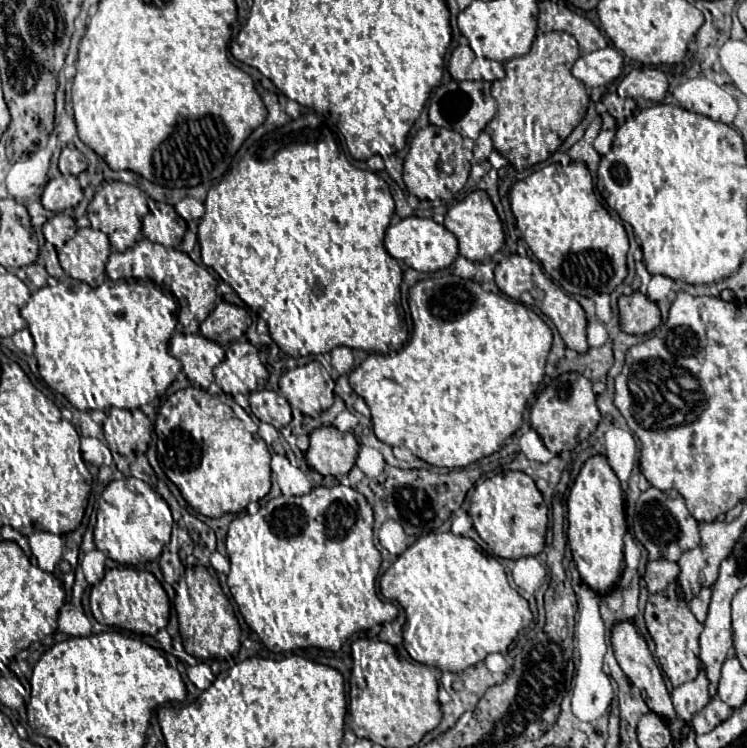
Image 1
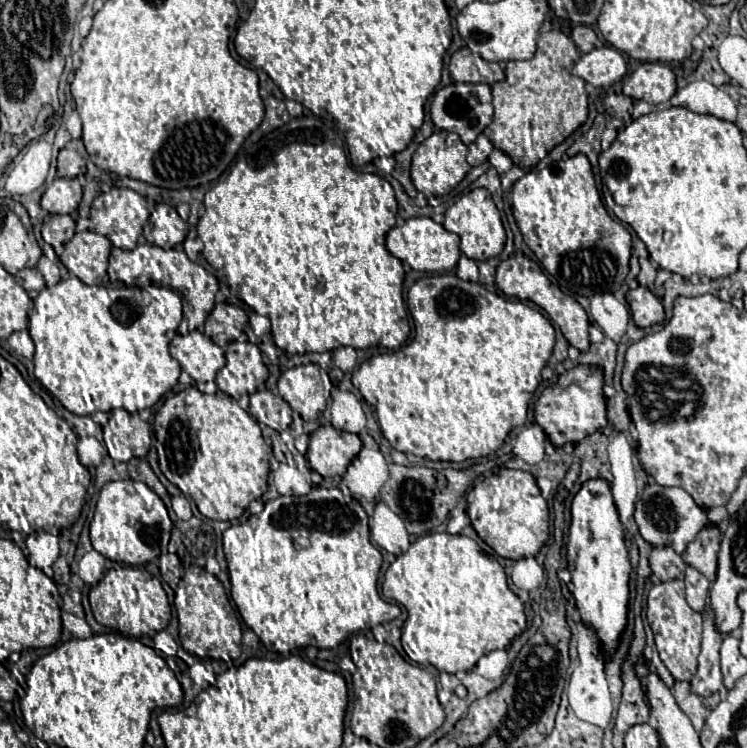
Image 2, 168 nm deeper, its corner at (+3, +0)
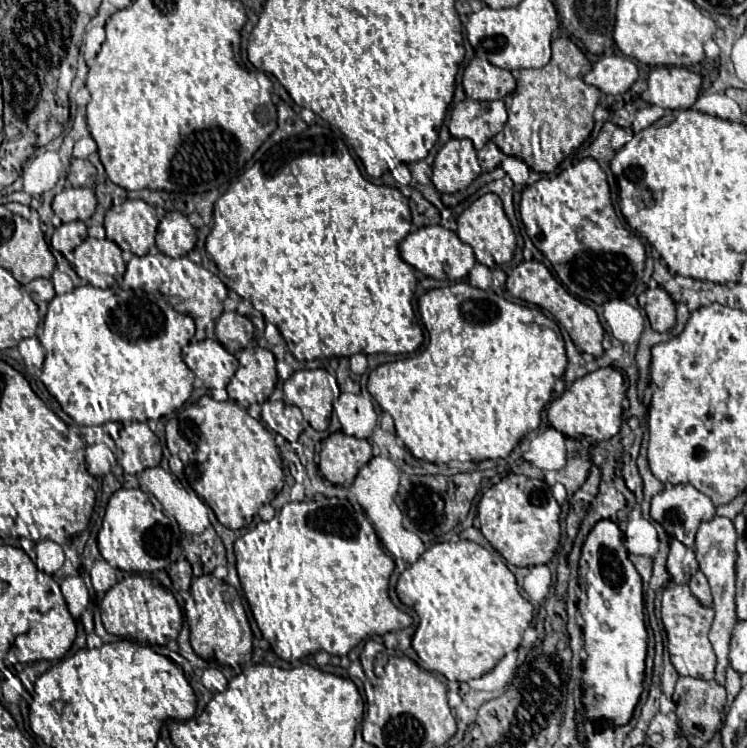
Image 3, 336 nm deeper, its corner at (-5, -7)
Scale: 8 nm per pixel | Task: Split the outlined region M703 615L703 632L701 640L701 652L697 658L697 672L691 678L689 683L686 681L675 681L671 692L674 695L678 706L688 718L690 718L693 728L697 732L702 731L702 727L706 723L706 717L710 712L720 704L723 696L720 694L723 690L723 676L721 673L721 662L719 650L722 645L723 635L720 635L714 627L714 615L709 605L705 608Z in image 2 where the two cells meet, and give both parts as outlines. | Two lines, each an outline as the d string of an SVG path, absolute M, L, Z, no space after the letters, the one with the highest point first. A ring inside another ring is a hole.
M709 605L703 615L703 632L701 652L697 658L697 672L688 683L692 693L697 696L708 697L723 690L723 676L719 650L723 635L714 627L714 615Z
M675 681L671 689L678 706L688 718L697 732L702 731L706 723L706 717L720 704L723 696L714 693L712 696L702 697L692 693L686 681Z

